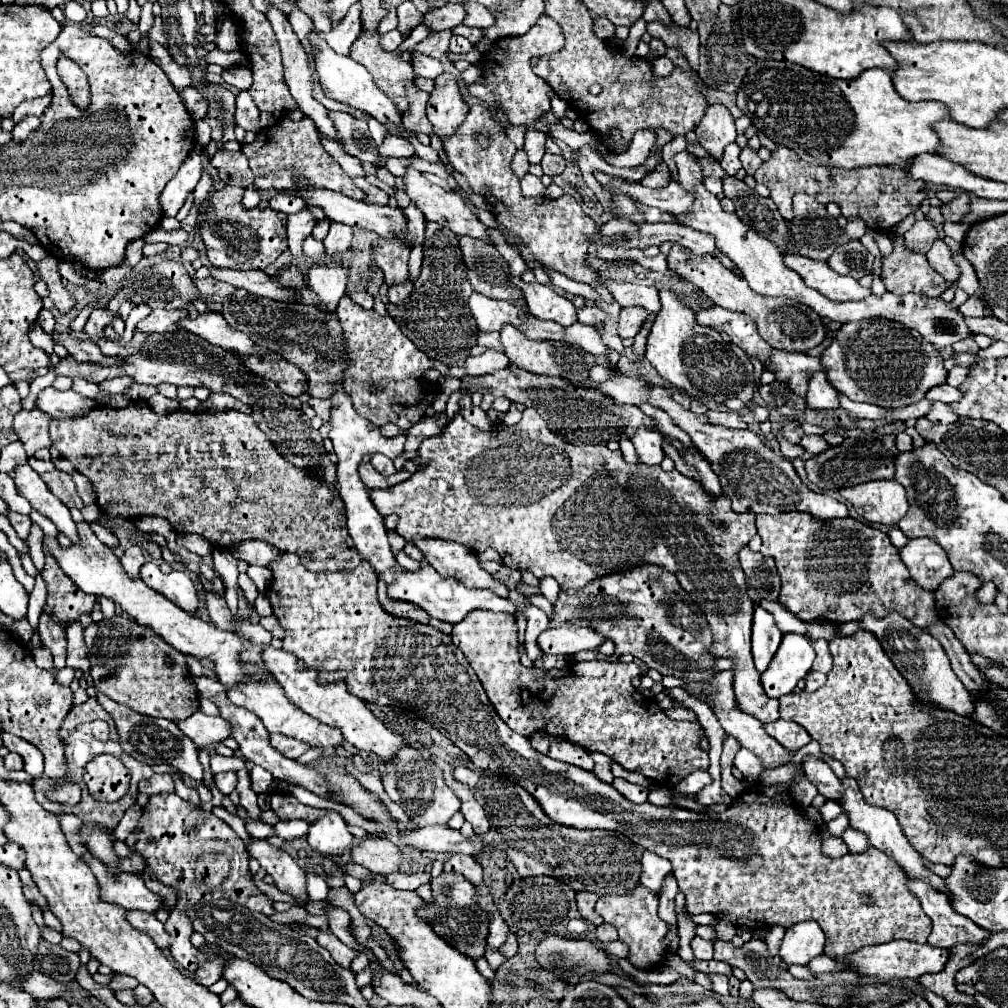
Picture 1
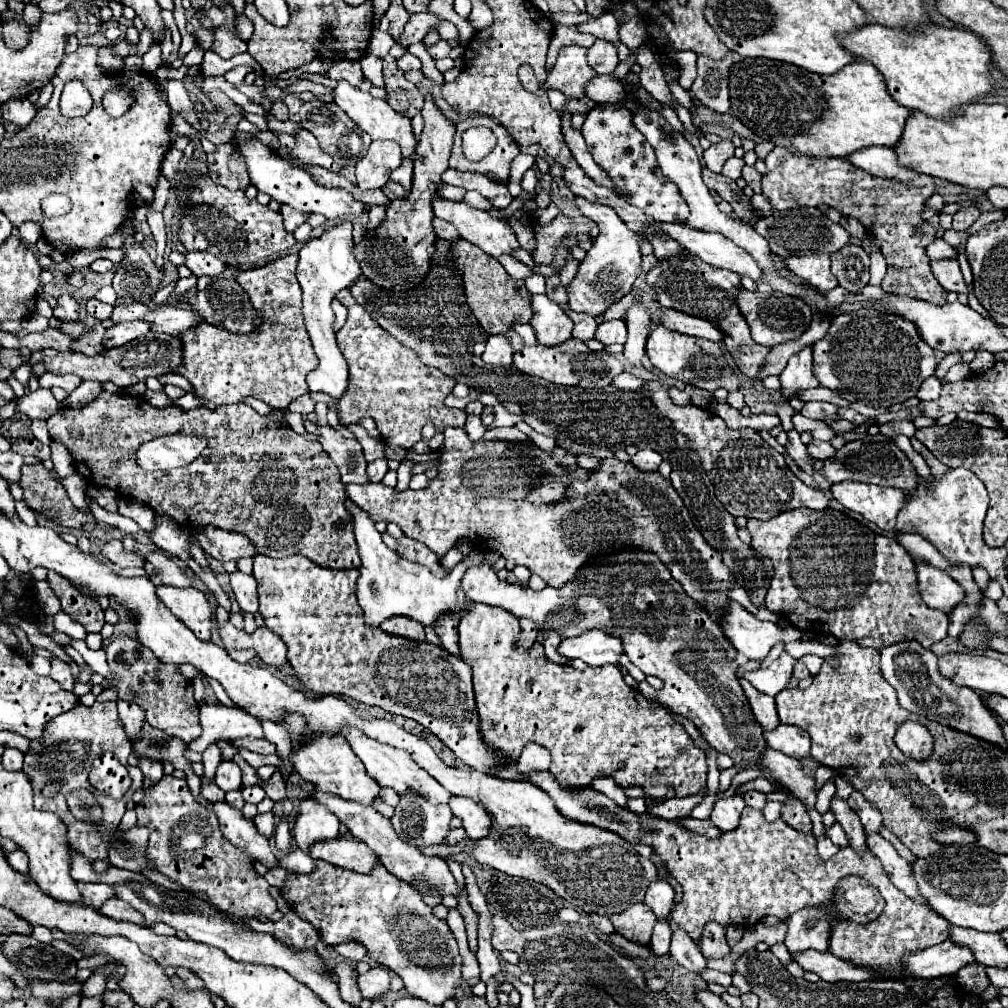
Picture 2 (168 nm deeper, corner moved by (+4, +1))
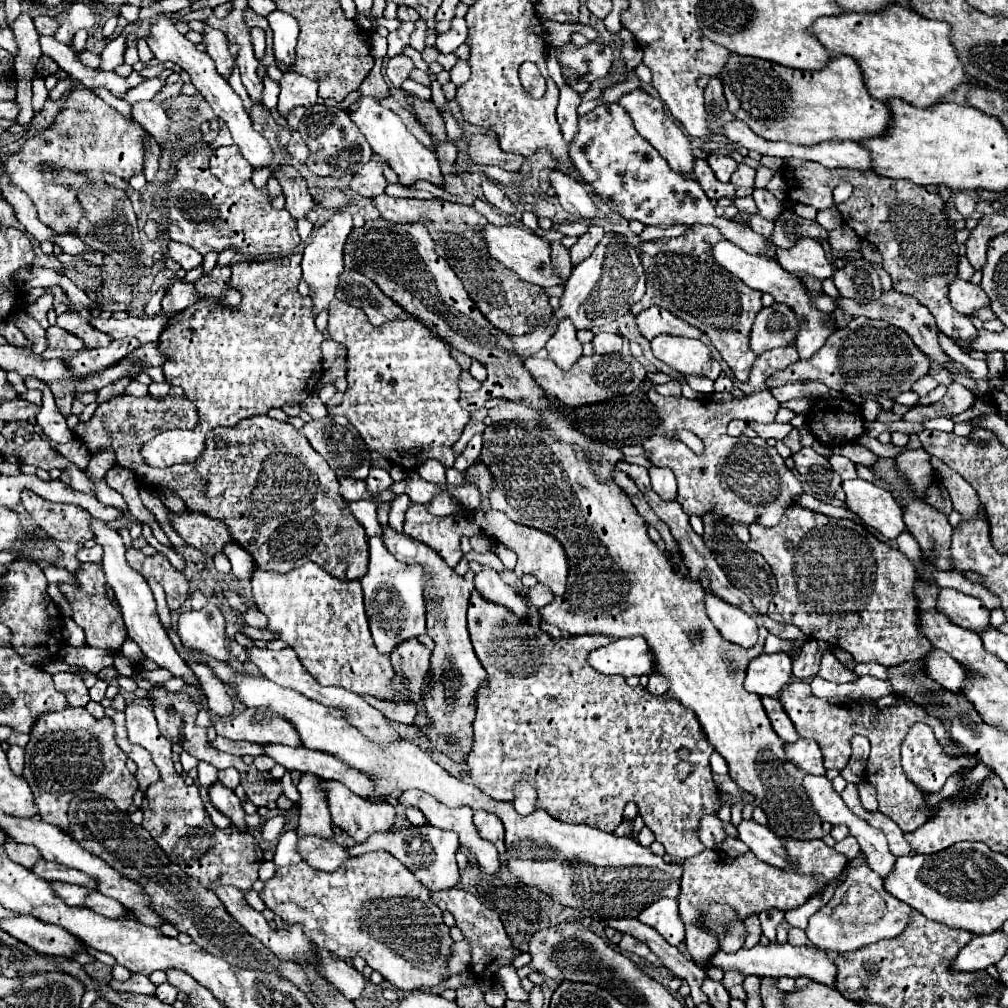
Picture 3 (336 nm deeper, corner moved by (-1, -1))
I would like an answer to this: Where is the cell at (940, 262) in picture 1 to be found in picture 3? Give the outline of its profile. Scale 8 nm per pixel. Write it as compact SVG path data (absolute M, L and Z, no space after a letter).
M959 277L949 283L949 299L953 309L963 315L971 315L975 309L989 305L989 299L979 285L973 285L971 281L963 281Z

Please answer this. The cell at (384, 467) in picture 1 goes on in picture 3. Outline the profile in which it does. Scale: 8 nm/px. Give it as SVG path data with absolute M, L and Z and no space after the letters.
M373 467L365 483L367 483L367 489L369 489L369 491L381 493L381 491L385 491L387 487L391 487L391 485L393 485L393 479L391 479L391 475L389 475L389 471L387 471L387 469Z

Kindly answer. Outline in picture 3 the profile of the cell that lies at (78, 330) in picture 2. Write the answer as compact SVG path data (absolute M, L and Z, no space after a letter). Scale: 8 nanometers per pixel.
M53 325L47 329L49 347L61 347L61 349L81 349L83 341L77 335L71 335L69 331L63 331L61 327Z

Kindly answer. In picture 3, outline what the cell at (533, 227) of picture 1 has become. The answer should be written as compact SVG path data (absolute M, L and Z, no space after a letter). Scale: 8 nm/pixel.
M477 133L471 137L471 141L467 145L467 157L471 163L497 165L505 171L517 171L525 161L523 155L501 151L499 139L491 137L487 133Z

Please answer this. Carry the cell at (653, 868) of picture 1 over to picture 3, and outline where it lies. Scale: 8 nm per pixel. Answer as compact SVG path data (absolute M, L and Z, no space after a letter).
M665 897L651 903L637 919L653 927L671 945L679 945L683 941L683 921L679 919L679 909L675 899Z

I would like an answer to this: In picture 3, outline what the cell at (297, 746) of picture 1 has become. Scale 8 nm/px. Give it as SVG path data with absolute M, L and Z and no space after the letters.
M217 737L213 743L211 743L215 749L219 751L225 751L225 753L231 753L231 755L263 755L265 753L265 747L259 745L259 743L249 743L249 741L231 741L231 739L225 739L225 737Z

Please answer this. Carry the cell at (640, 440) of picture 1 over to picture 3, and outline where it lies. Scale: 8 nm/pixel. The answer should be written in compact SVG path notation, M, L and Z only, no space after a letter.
M649 467L649 477L651 477L651 487L653 491L663 497L663 499L677 499L677 483L673 471L667 467Z

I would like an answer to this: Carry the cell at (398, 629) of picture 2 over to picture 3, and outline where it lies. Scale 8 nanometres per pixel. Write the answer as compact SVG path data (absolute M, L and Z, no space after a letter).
M407 639L399 643L391 653L391 663L397 671L397 683L403 687L407 683L407 697L419 699L423 673L429 671L431 651L419 639Z

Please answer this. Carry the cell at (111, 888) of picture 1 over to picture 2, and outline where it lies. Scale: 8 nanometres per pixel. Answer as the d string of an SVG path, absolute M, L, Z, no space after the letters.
M78 883L78 889L82 893L82 903L84 905L90 905L94 909L100 909L100 905L114 897L114 887L110 885L104 885L104 883Z

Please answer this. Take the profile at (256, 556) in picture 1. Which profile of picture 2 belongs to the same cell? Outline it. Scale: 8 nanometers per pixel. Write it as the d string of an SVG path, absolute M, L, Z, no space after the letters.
M206 525L202 529L194 529L192 537L200 543L206 555L218 561L236 561L240 557L256 555L256 549L252 547L250 539L234 531L222 531L218 527Z

